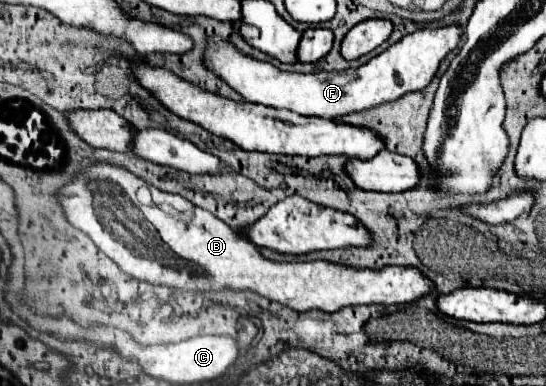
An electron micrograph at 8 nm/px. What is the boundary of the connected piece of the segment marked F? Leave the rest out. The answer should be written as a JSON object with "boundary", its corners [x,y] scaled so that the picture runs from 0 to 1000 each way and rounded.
{"boundary":[[[813,70],[813,75],[777,75],[736,96],[729,111],[711,122],[692,148],[678,153],[670,168],[656,179],[630,179],[630,184],[604,184],[604,189],[527,189],[513,184],[495,163],[469,158],[462,148],[443,142],[399,96],[392,96],[377,132],[377,168],[407,194],[421,225],[429,225],[451,262],[491,272],[502,282],[527,282],[546,298],[575,298],[593,308],[619,308],[626,298],[648,288],[670,288],[700,267],[714,267],[733,256],[744,241],[769,236],[788,220],[799,199],[810,153],[835,127],[846,80],[839,70]]]}

